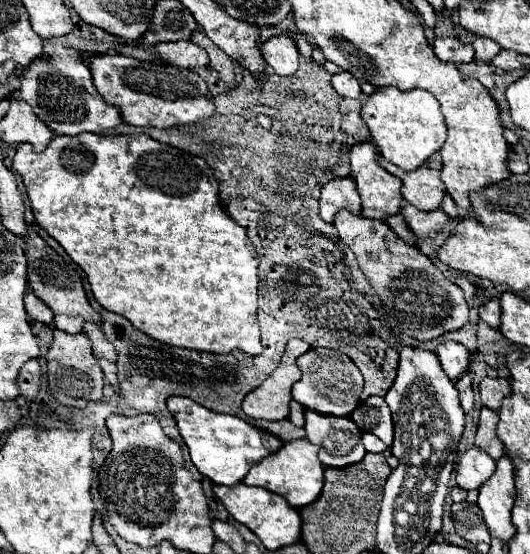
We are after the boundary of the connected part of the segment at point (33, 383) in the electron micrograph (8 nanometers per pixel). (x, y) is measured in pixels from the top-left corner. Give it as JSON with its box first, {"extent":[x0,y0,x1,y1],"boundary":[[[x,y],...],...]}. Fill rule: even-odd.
{"extent":[18,359,40,401],"boundary":[[[36,359],[26,361],[24,367],[20,369],[20,373],[18,373],[18,389],[28,401],[32,401],[38,395],[38,391],[40,391],[40,367],[38,367]]]}

